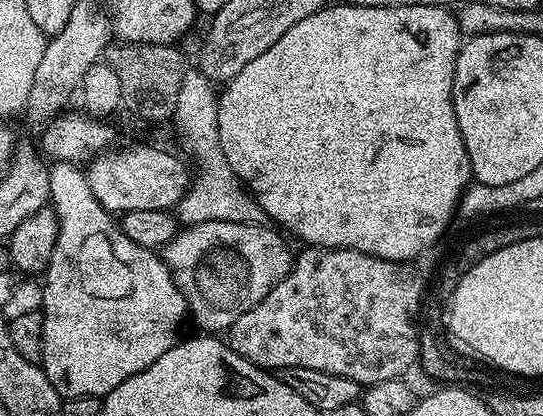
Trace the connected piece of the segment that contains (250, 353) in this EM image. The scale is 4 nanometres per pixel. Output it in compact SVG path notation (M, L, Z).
M307 247L302 251L304 253L300 257L298 254L292 260L291 269L285 275L285 279L281 279L281 283L277 283L277 287L273 287L273 291L269 291L269 295L265 295L265 299L261 299L261 303L257 303L257 307L245 311L245 315L241 315L241 319L237 319L231 324L229 330L231 349L237 351L237 355L252 361L260 369L278 371L289 367L310 367L313 371L329 371L329 375L345 375L345 379L353 379L360 387L381 383L382 381L393 381L407 375L403 373L409 372L411 364L414 366L419 359L421 330L415 326L415 316L417 318L420 316L421 306L425 300L423 281L419 278L418 271L414 269L416 266L405 261L386 261L356 249Z

